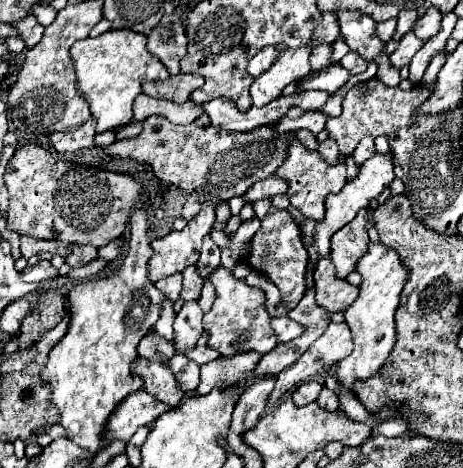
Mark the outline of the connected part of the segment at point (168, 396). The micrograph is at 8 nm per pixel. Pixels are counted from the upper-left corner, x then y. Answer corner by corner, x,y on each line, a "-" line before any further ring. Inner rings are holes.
138,357
134,361
132,373
144,379
144,391
154,395
158,401
166,403
168,407
178,407
184,391
178,387
168,361
148,361
144,357

